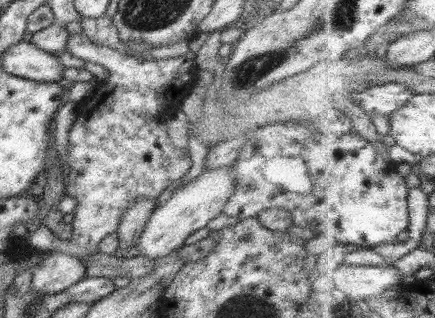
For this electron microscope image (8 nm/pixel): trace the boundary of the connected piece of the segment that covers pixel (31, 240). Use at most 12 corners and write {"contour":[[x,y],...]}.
{"contour":[[69,32],[109,76],[77,104],[71,238],[26,243],[87,267],[127,207],[189,171],[164,120],[196,54],[138,58]]}

